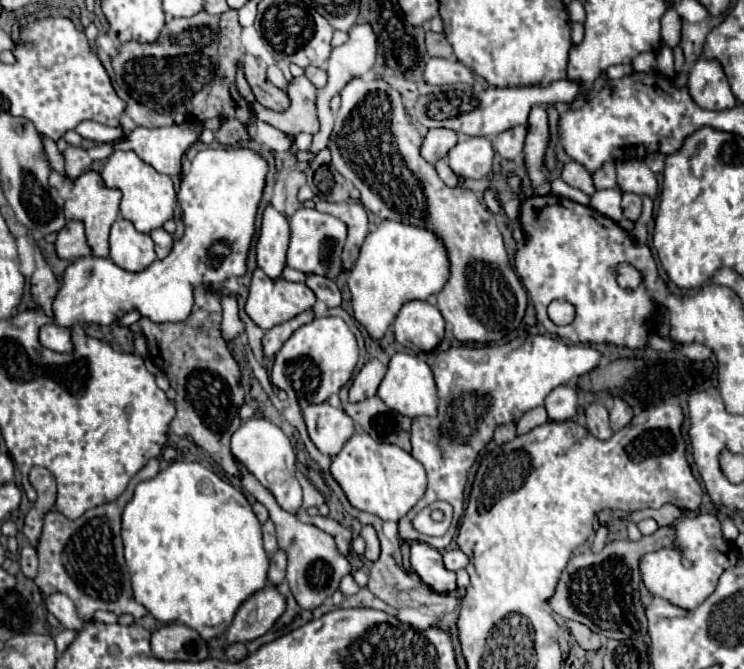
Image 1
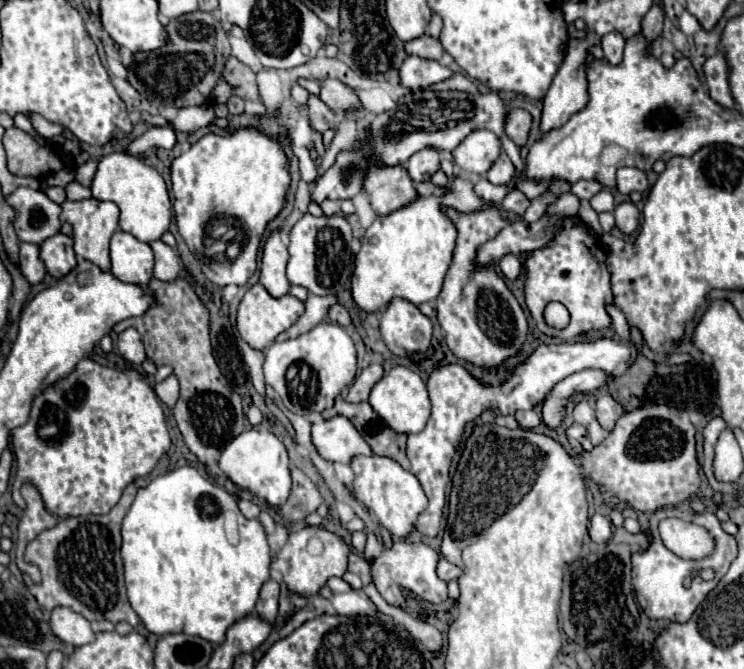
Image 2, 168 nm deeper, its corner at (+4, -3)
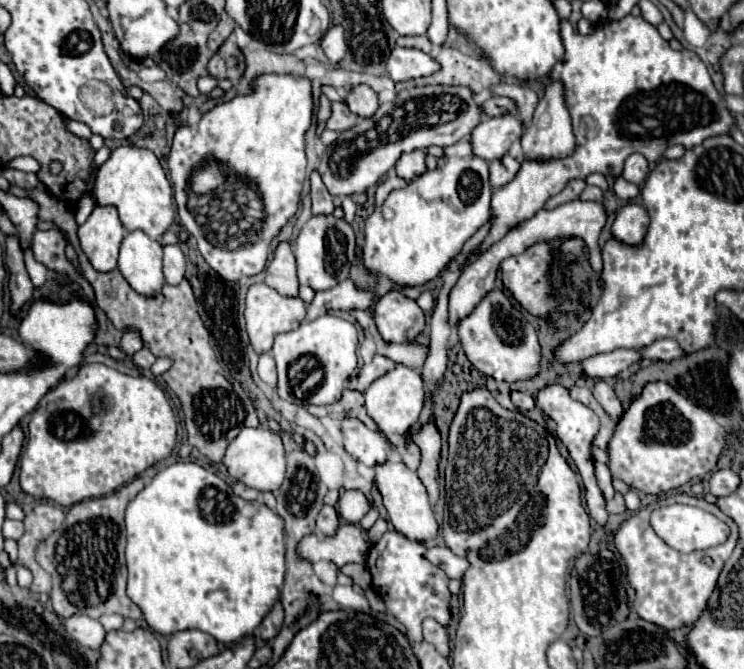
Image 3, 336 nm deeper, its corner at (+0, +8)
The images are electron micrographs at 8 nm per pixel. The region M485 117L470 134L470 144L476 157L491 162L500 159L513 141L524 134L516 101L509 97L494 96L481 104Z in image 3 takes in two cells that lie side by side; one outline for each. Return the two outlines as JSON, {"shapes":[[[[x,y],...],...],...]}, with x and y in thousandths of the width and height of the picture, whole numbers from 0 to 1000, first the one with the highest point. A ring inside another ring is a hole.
{"shapes":[[[[676,143],[659,145],[647,155],[647,161],[651,164],[652,173],[656,175],[672,175],[681,169],[695,170],[696,166],[694,151]]],[[[681,169],[672,175],[652,173],[632,200],[632,215],[640,235],[660,242],[672,238],[684,224],[690,211],[704,200],[699,175]]]]}

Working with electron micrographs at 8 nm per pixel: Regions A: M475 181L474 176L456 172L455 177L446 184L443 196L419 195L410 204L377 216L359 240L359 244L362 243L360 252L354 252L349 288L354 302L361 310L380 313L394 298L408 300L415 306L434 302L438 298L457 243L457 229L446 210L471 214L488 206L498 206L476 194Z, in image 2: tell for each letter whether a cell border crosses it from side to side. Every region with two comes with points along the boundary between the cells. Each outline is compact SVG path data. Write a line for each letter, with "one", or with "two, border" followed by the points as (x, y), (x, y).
A: one

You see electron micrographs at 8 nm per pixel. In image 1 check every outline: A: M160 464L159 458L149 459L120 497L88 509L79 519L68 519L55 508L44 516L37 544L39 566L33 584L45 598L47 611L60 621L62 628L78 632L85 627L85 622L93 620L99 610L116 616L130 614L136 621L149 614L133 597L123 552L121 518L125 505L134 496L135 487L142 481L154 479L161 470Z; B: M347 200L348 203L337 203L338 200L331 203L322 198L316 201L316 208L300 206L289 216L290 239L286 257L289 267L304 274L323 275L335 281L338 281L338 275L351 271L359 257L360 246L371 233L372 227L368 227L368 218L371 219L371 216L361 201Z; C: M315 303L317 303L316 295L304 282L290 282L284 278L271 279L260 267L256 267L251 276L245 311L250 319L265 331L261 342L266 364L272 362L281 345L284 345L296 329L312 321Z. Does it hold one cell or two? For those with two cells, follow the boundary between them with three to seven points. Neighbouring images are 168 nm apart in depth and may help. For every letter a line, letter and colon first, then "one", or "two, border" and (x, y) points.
A: two, border (45, 598), (54, 591), (63, 592), (73, 603), (78, 616), (85, 621)
B: two, border (314, 208), (336, 216), (346, 227), (346, 236), (340, 253), (341, 270), (344, 273)
C: two, border (311, 310), (303, 310), (292, 318), (275, 324), (265, 331)

